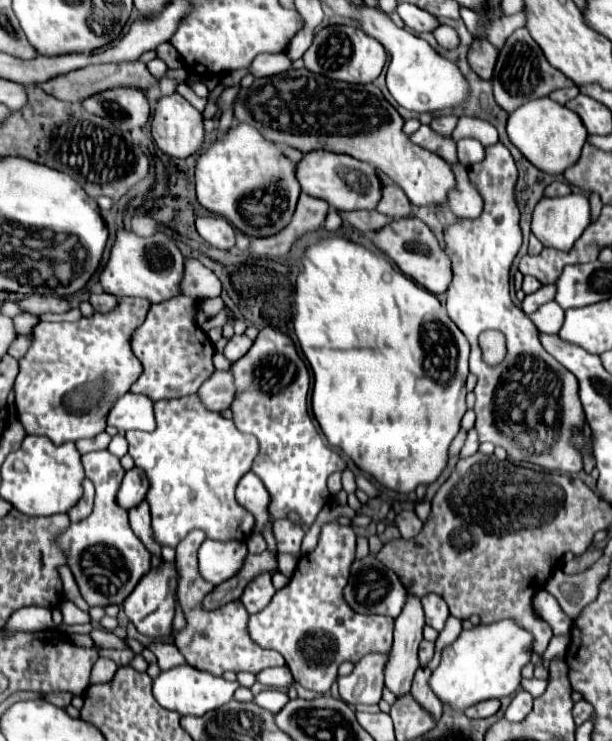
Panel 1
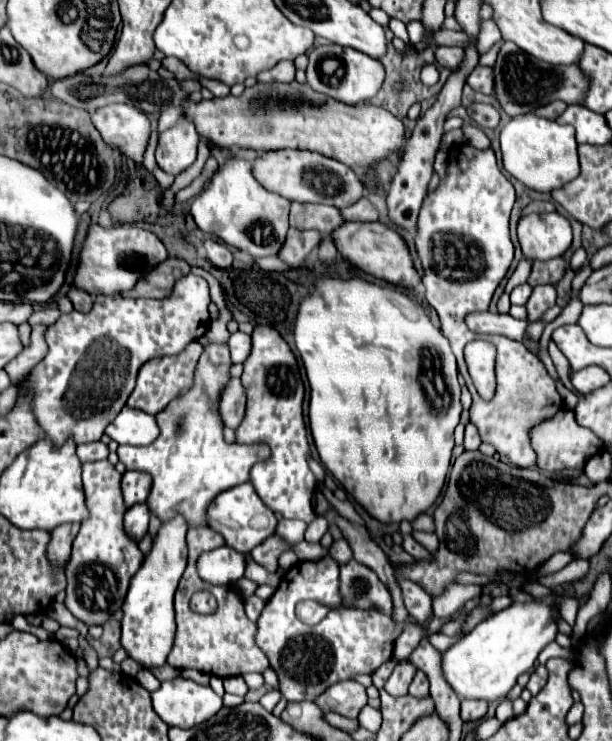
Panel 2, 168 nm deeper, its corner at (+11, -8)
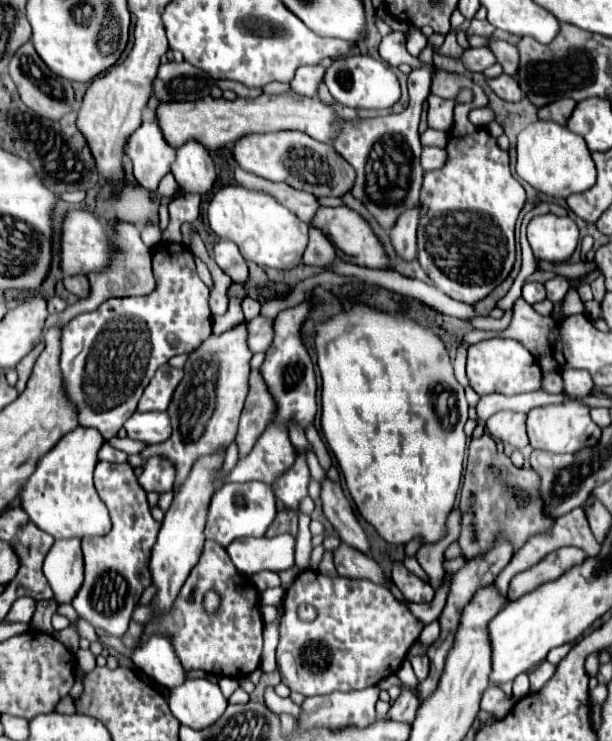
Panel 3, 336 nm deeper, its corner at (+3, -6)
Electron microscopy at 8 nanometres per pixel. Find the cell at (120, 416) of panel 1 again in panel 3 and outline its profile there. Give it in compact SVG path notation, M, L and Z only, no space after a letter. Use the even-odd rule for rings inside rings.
M136 411L124 423L124 429L126 429L126 433L128 433L130 439L142 441L146 445L148 443L162 443L172 433L168 413L158 413L158 411L150 411L150 413Z

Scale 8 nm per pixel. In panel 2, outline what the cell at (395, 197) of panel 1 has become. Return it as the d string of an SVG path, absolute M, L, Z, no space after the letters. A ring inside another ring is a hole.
M366 197L346 209L340 209L340 213L344 215L346 221L378 221L378 211Z

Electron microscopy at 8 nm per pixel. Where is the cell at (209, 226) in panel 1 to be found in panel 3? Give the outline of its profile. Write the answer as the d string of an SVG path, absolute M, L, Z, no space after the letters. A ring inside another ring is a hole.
M218 241L214 245L214 261L226 275L232 277L234 283L242 283L248 279L248 265L240 255L238 247L230 241Z

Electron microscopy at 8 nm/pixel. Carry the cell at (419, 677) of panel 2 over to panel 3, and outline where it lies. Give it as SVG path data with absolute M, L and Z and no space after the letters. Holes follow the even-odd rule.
M414 657L410 663L412 663L412 667L414 667L414 673L416 673L418 681L422 681L422 679L428 677L428 671L430 671L430 661L428 661L428 657Z

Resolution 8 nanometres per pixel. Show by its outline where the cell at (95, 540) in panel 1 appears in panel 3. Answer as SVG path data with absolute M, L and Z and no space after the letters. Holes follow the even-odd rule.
M98 461L94 469L94 485L100 499L106 503L112 515L112 529L102 537L84 537L84 583L72 607L76 613L90 621L94 627L104 629L110 635L124 635L136 609L142 591L150 585L150 549L160 531L160 523L152 519L146 501L146 491L138 485L136 475L128 463Z

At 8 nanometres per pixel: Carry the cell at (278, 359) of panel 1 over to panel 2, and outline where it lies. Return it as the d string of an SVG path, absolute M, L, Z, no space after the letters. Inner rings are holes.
M256 325L252 333L252 353L244 363L242 385L248 395L248 405L246 417L236 431L236 441L268 443L272 449L272 457L268 461L252 467L250 481L256 487L256 493L274 513L280 513L284 519L312 521L316 515L310 499L316 489L316 479L306 461L310 447L302 415L304 383L292 349L274 327Z

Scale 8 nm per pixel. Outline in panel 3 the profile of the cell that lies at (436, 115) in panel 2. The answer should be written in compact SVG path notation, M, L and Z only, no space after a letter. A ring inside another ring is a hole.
M420 203L418 207L408 209L404 215L400 215L400 221L396 221L396 225L390 229L392 245L396 253L402 255L406 261L416 257L416 229L420 221L420 209L422 209Z

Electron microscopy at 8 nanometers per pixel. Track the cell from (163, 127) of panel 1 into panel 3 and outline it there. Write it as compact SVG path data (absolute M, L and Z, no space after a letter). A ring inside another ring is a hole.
M188 139L176 149L176 161L170 169L176 177L176 183L188 193L206 193L216 181L214 161L206 147L202 147L202 143L196 139Z

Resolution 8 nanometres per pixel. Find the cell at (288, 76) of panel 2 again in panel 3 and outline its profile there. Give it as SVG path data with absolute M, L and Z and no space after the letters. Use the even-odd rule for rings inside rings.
M298 67L294 79L290 81L290 89L298 95L316 95L318 83L322 81L324 67Z

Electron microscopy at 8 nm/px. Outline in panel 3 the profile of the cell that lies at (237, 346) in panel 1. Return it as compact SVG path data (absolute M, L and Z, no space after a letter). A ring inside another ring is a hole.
M262 315L248 321L248 349L252 353L266 351L272 343L272 319L264 319Z

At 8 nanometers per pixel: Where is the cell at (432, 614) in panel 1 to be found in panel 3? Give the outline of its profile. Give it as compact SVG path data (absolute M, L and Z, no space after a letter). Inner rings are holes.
M394 561L392 563L390 577L392 577L394 585L402 591L402 595L408 601L412 601L412 603L430 603L434 599L434 589L426 581L422 581L414 573L410 573L404 567L402 561Z

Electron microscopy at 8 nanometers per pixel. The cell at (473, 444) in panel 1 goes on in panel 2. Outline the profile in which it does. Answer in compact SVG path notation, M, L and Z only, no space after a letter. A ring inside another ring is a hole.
M469 422L468 425L466 425L466 435L464 435L464 449L478 449L480 443L482 443L482 439L480 439L480 435L478 435L476 425L472 425L472 423Z

